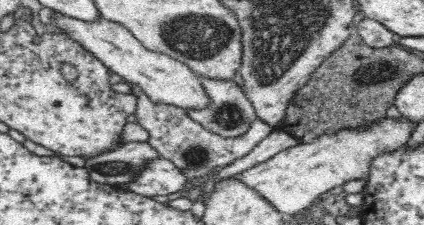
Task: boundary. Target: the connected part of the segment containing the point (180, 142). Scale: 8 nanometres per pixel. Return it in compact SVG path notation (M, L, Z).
M132 84L133 94L139 97L139 104L134 121L149 131L149 143L159 151L161 157L175 163L183 170L185 176L194 183L207 178L213 168L225 166L245 156L258 142L267 138L273 127L257 118L251 122L249 130L241 138L221 138L212 132L207 132L201 125L185 115L185 110L167 104L153 104L139 89Z

